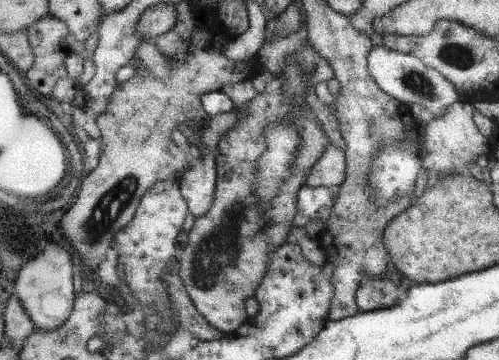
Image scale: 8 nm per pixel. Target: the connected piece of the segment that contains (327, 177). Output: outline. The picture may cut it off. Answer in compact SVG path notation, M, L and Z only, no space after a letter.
M327 142L322 154L309 168L305 176L304 185L309 187L333 187L339 185L344 178L345 158L344 152Z

